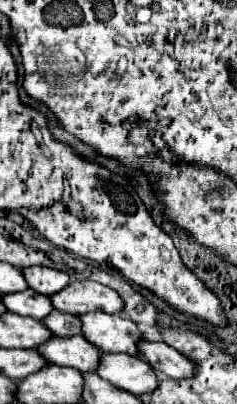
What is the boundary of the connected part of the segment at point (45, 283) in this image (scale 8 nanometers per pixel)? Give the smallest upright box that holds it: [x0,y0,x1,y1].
[22,267,70,297]

